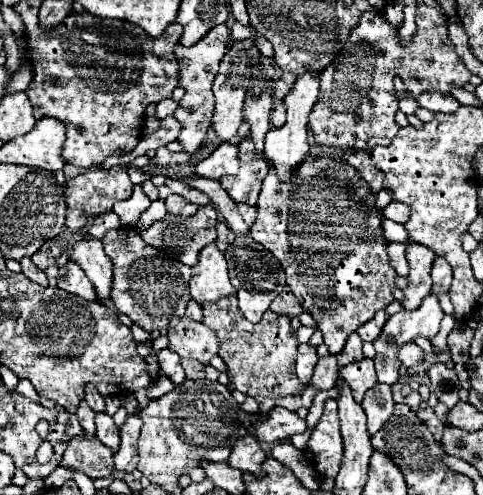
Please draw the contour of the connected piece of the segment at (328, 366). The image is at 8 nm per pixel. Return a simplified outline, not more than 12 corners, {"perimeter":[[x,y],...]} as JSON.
{"perimeter":[[336,357],[320,359],[310,383],[304,387],[302,405],[308,409],[322,389],[332,389],[338,375]]}

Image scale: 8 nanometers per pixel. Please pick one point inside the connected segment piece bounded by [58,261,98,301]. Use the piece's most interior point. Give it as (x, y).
(71, 278)

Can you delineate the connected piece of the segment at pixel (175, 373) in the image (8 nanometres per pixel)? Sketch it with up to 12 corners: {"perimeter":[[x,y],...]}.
{"perimeter":[[170,349],[156,353],[160,369],[176,385],[186,379],[180,357]]}

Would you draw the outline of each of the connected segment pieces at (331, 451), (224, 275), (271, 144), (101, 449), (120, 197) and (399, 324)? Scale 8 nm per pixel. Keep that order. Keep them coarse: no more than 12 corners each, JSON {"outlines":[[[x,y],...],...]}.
{"outlines":[[[326,399],[306,451],[322,477],[336,477],[344,457],[338,403]],[[216,243],[192,267],[190,295],[200,305],[234,295]],[[298,75],[284,97],[286,123],[264,153],[282,181],[308,155],[308,115],[320,75]],[[96,435],[72,437],[60,465],[90,479],[114,471]],[[98,167],[68,181],[66,227],[128,199],[126,167]],[[428,295],[418,309],[386,321],[374,341],[380,383],[398,379],[398,349],[434,339],[444,311]]]}

